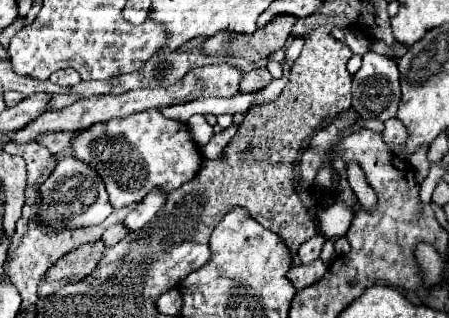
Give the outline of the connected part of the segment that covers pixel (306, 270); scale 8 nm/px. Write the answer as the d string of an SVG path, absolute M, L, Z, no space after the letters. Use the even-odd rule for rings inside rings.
M316 260L312 264L300 264L300 266L292 266L286 274L286 278L294 284L296 290L302 290L306 286L312 286L314 282L318 282L322 276L326 274L326 266L322 260Z

